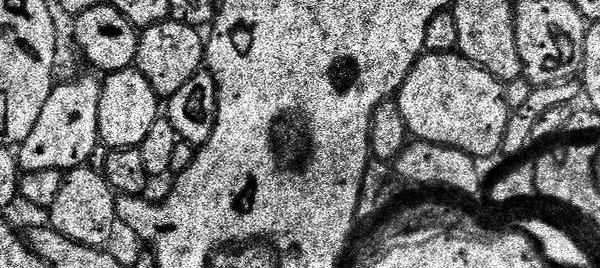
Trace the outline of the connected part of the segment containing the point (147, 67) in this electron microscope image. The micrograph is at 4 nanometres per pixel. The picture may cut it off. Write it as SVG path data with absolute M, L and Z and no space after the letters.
M166 20L150 25L139 34L140 42L136 52L135 68L146 75L146 83L154 87L154 91L162 99L174 95L205 64L206 41L201 30L194 25L181 21Z

